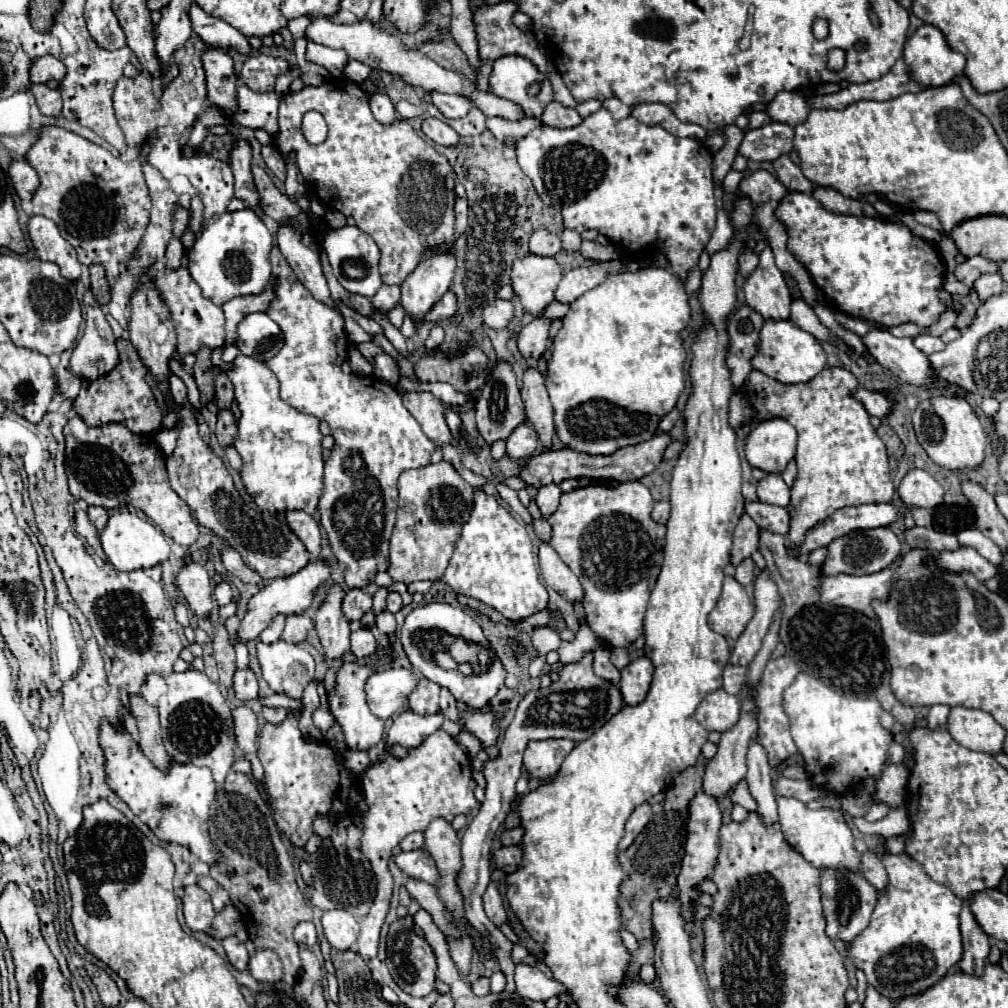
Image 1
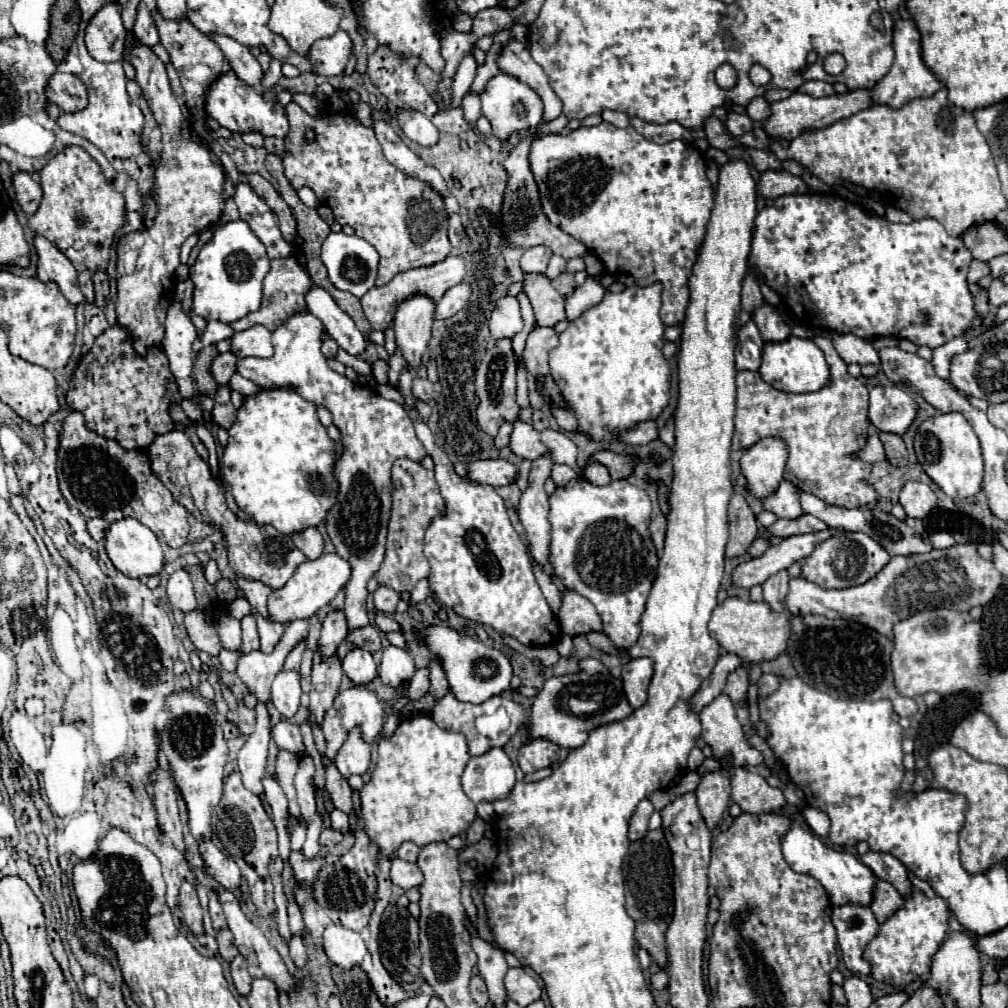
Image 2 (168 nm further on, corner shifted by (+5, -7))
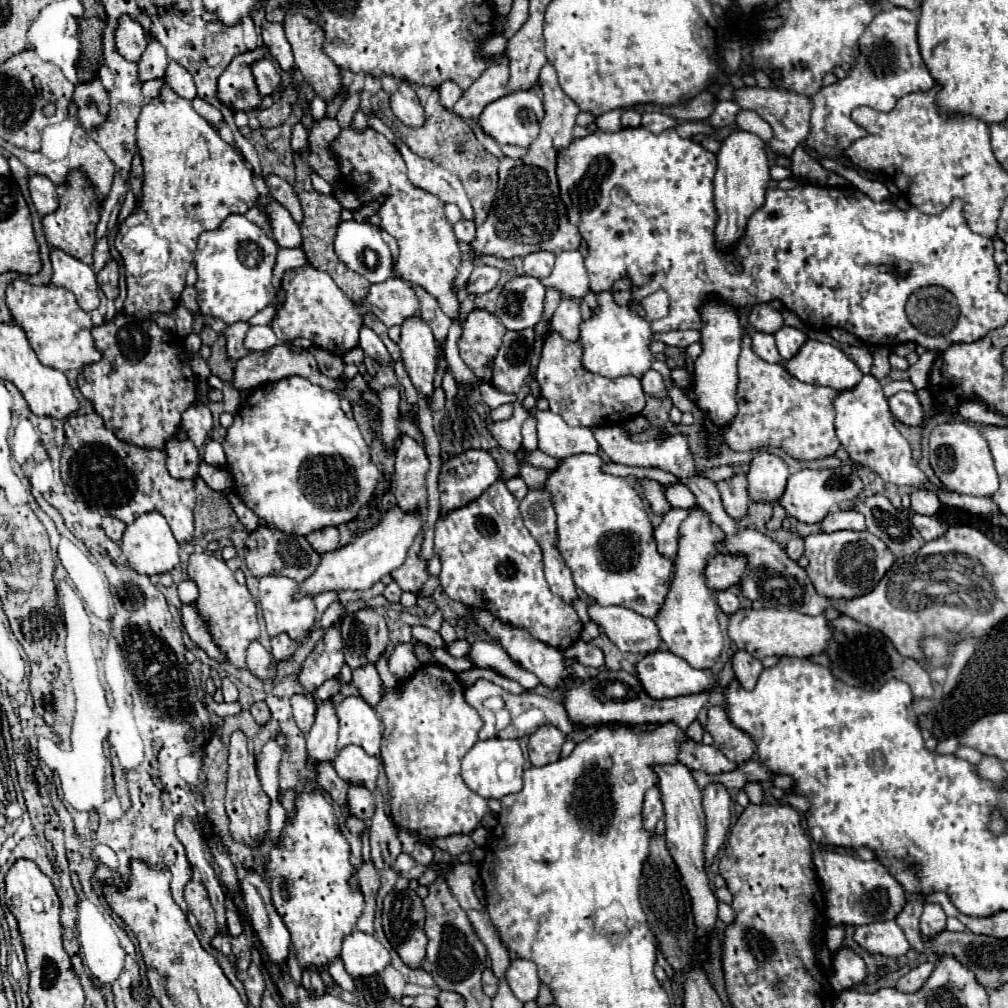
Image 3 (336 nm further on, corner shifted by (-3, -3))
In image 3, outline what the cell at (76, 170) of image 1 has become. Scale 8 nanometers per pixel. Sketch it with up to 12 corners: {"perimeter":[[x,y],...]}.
{"perimeter":[[72,172],[56,212],[42,218],[50,246],[92,264],[100,200]]}

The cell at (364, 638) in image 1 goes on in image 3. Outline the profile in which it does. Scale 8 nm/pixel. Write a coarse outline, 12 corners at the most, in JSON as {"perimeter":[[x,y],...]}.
{"perimeter":[[372,664],[352,672],[360,696],[376,708],[382,680]]}

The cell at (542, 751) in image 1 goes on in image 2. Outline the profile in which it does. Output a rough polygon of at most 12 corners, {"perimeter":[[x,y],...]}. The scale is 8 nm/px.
{"perimeter":[[530,740],[518,752],[524,774],[558,764],[560,748]]}

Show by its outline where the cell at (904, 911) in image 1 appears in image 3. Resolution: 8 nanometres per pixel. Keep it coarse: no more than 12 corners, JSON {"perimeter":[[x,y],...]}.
{"perimeter":[[924,904],[920,932],[934,936],[946,928],[940,904]]}

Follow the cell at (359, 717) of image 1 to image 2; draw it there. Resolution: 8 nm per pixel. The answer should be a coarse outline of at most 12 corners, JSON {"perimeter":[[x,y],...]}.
{"perimeter":[[354,726],[334,760],[344,778],[364,774],[372,744]]}

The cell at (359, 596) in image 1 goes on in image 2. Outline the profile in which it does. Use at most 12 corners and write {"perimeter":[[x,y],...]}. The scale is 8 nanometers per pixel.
{"perimeter":[[328,612],[322,622],[320,650],[332,656],[348,636],[346,614]]}

